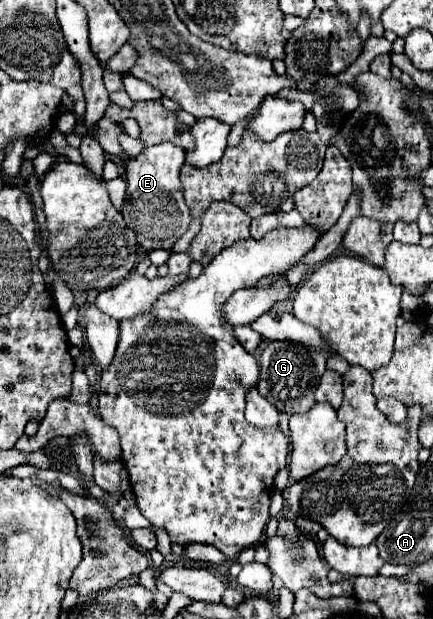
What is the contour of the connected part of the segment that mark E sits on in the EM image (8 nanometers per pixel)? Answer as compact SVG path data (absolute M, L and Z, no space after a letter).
M175 144L149 146L139 158L127 162L127 194L121 208L121 216L135 232L137 244L143 250L171 250L177 238L181 238L191 222L189 208L183 196L183 184L179 178L185 164L185 152Z

